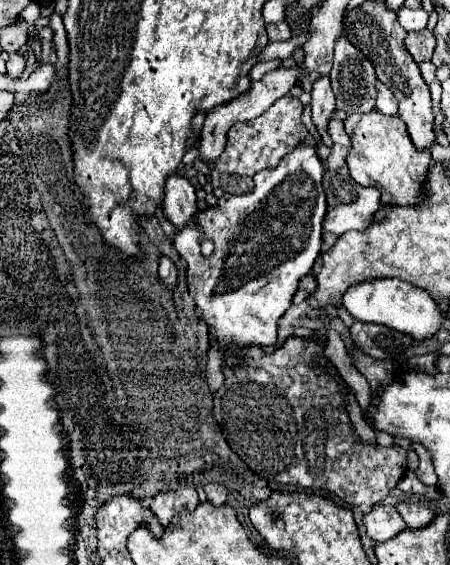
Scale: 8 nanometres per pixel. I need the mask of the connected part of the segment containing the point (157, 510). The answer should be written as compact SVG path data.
M182 487L178 491L160 493L152 501L152 513L158 517L162 527L168 527L174 515L182 511L194 511L198 505L198 493L192 487Z

